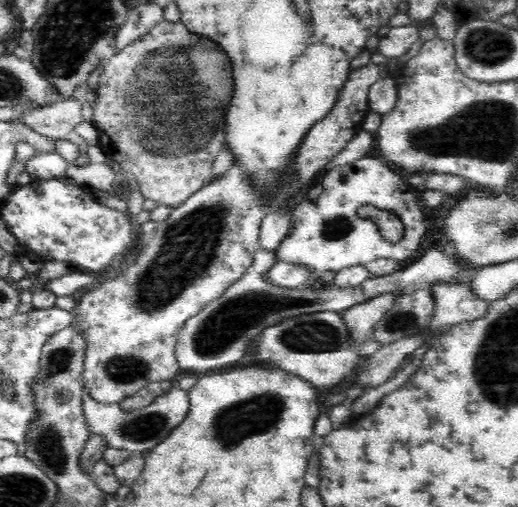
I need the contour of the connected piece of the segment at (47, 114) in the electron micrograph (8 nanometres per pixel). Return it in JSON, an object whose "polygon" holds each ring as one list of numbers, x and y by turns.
{"polygon":[[76,99,56,100,46,106,34,108,16,120,21,120,30,130,40,135,76,144,81,150,81,155,74,164,84,166,90,163,86,153,88,144,75,132,76,126,84,120,80,115,81,110,82,101]]}

